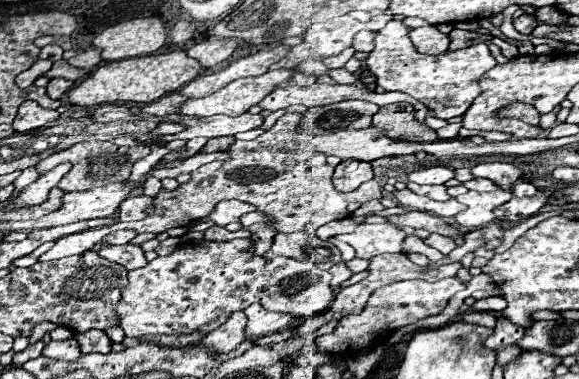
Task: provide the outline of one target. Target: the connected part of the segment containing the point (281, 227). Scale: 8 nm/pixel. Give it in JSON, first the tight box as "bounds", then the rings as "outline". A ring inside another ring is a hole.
{"bounds":[136,113,382,233],"outline":[[[286,113],[284,117],[280,117],[276,121],[276,125],[268,131],[264,131],[260,137],[256,137],[254,141],[234,141],[234,145],[230,147],[230,159],[226,161],[212,161],[208,165],[202,165],[200,169],[194,171],[192,179],[184,185],[180,185],[174,191],[160,191],[156,201],[154,201],[154,211],[152,215],[148,215],[146,219],[136,221],[136,231],[138,233],[162,233],[166,229],[170,229],[170,195],[174,195],[174,223],[186,223],[190,225],[196,219],[208,217],[214,207],[224,201],[224,199],[238,199],[238,201],[246,201],[252,203],[256,209],[260,209],[262,213],[266,211],[272,219],[274,219],[274,227],[282,233],[294,233],[294,231],[304,231],[306,225],[326,225],[328,221],[334,219],[344,219],[348,217],[348,205],[358,201],[358,203],[366,203],[370,199],[382,199],[382,189],[380,185],[372,179],[366,185],[362,185],[360,189],[352,191],[352,193],[340,193],[334,189],[332,185],[332,173],[334,169],[326,163],[326,155],[324,153],[316,153],[316,149],[306,141],[306,133],[300,131],[302,123],[302,115],[296,113]]]}

